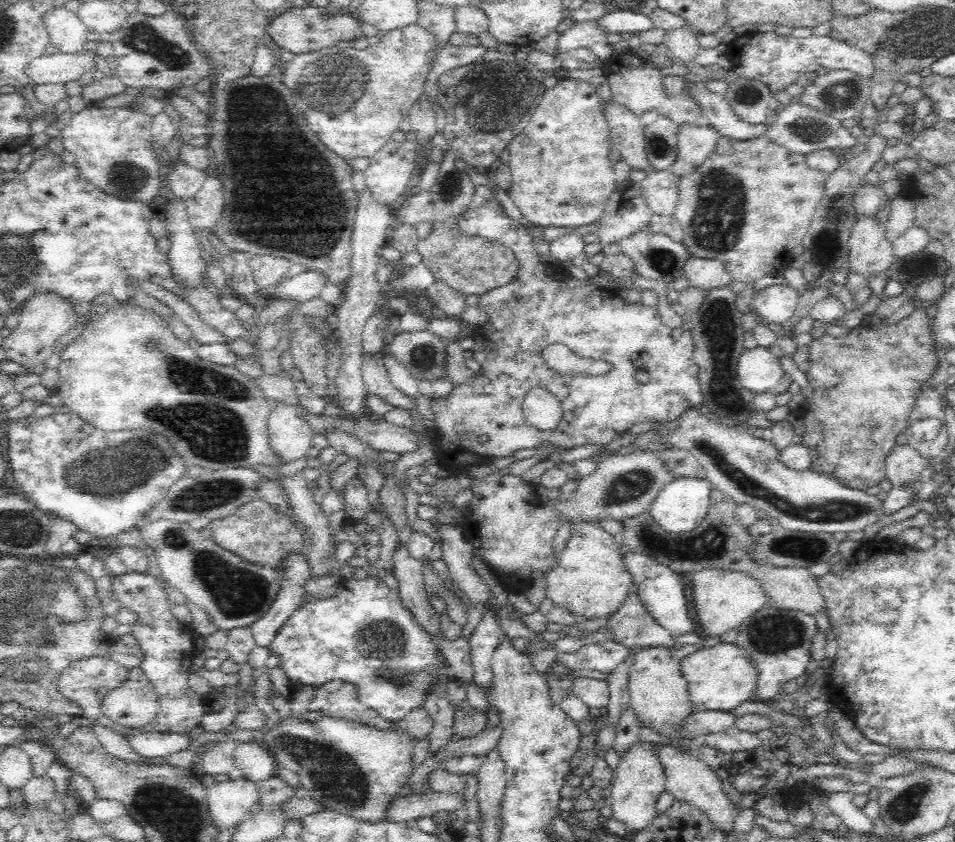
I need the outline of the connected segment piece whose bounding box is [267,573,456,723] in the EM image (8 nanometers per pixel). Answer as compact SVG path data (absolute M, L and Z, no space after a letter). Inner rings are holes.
M373 573L363 580L343 579L331 598L304 603L284 623L267 649L269 654L280 658L279 668L295 690L304 686L322 686L330 681L354 683L366 710L375 711L384 720L400 723L414 708L424 707L430 688L456 678L432 633L403 605L398 590L390 590ZM382 667L400 669L402 678L392 682L378 678L375 672Z

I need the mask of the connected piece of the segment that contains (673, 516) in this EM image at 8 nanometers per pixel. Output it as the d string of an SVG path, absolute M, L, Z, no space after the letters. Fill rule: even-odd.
M688 476L672 480L664 486L660 495L652 502L649 512L654 521L665 532L690 532L701 524L707 516L711 504L712 484L705 478Z

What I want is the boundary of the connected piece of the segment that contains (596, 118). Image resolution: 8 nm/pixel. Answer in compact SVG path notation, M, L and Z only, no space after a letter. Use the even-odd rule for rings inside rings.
M565 78L559 80L554 88L546 88L538 101L527 128L508 146L505 159L509 163L511 183L506 192L522 216L532 224L565 228L596 224L617 184L613 165L608 159L612 145L602 98L596 93L596 87L588 82Z

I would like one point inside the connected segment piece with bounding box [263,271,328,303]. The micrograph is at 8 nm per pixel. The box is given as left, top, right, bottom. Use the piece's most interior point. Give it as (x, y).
(305, 286)

